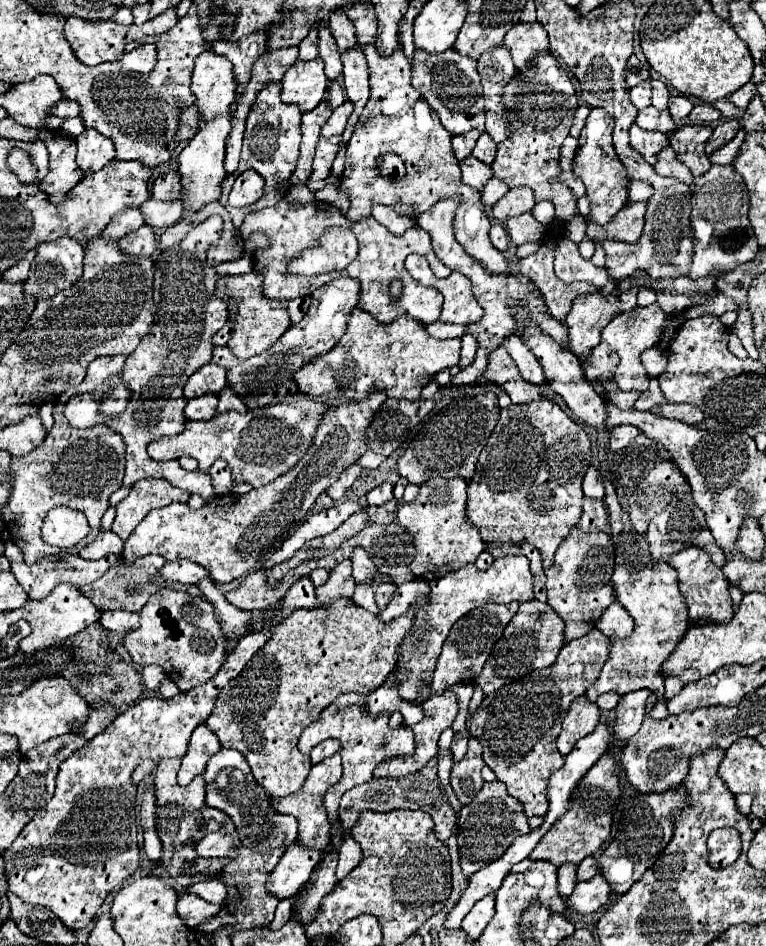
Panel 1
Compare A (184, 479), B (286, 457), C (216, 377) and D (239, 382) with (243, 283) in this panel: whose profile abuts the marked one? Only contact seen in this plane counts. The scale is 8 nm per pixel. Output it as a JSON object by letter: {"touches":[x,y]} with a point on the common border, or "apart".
{"A":{"touches":[215,294]},"B":"apart","C":"apart","D":{"touches":[262,351]}}

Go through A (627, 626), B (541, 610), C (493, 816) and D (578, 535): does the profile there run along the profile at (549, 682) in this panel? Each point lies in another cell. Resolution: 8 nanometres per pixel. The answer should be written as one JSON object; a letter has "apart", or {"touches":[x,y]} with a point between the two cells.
{"A":{"touches":[603,633]},"B":{"touches":[530,672]},"C":{"touches":[514,797]},"D":{"touches":[582,635]}}

